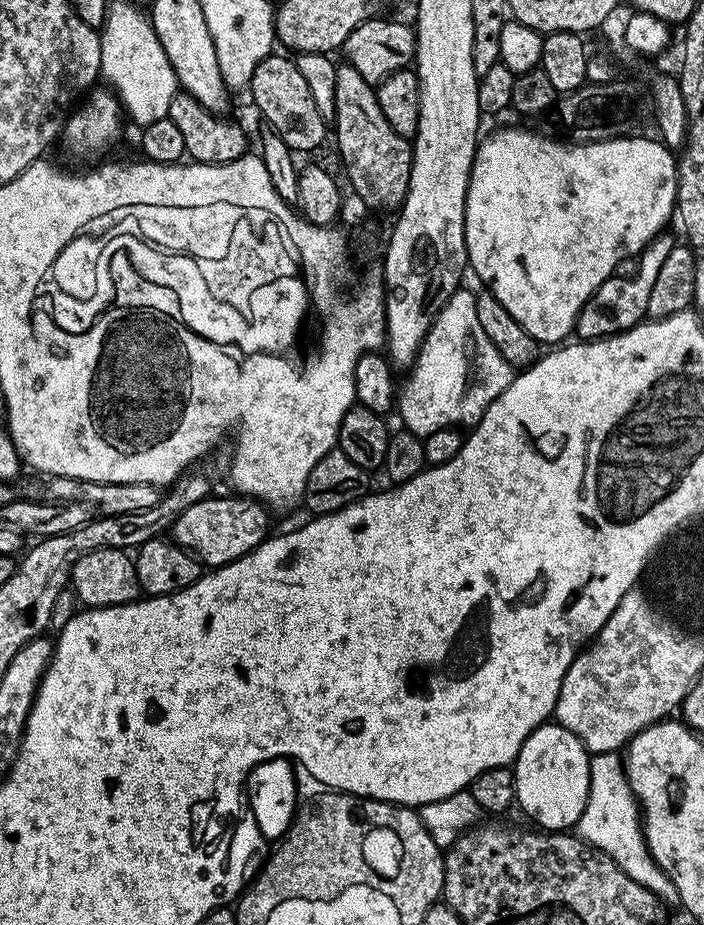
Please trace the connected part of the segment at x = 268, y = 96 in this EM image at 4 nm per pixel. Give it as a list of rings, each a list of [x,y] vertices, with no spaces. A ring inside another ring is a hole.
[[[270,54],[262,62],[258,62],[258,70],[254,70],[250,93],[260,116],[267,127],[286,142],[293,153],[312,152],[324,140],[326,121],[318,114],[318,106],[314,106],[314,94],[310,94],[310,86],[306,86],[306,78],[298,70],[295,59],[287,60],[284,56]]]

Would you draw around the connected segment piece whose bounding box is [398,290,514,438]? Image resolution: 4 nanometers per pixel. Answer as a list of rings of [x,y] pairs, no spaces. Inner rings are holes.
[[[457,290],[436,315],[436,320],[426,334],[408,374],[408,381],[405,384],[403,381],[402,389],[398,394],[398,412],[400,408],[400,416],[404,419],[403,427],[423,438],[434,434],[434,430],[465,426],[464,424],[475,426],[488,407],[500,397],[502,390],[510,386],[514,369],[510,362],[506,362],[506,358],[502,358],[502,354],[498,354],[494,342],[486,338],[486,330],[482,330],[482,325],[478,322],[478,314],[474,310],[471,291]]]

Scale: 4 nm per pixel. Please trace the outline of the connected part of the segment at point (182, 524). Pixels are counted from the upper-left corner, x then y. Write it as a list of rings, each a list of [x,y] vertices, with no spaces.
[[[243,494],[232,495],[236,496],[208,495],[178,514],[170,529],[170,536],[175,544],[191,552],[201,565],[209,569],[221,568],[223,564],[241,560],[247,552],[255,550],[270,536],[269,509],[255,498]]]

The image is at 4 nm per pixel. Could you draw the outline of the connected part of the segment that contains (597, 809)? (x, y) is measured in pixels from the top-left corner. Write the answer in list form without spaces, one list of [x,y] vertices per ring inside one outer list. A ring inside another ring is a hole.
[[[597,752],[591,757],[588,801],[580,816],[578,835],[581,840],[600,848],[627,876],[653,892],[665,905],[680,904],[680,892],[672,879],[654,862],[644,837],[642,809],[624,773],[623,759],[614,752]]]

